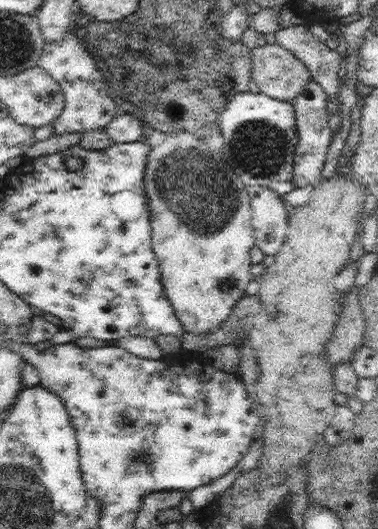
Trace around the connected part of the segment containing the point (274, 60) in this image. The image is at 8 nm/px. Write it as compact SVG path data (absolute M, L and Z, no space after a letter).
M280 43L253 50L255 82L262 92L278 100L295 102L313 80L309 66Z

